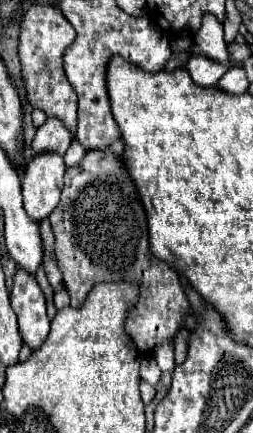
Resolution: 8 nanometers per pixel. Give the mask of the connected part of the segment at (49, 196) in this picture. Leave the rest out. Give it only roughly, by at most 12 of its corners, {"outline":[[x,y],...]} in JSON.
{"outline":[[61,154],[31,158],[21,182],[31,220],[47,218],[65,176]]}

